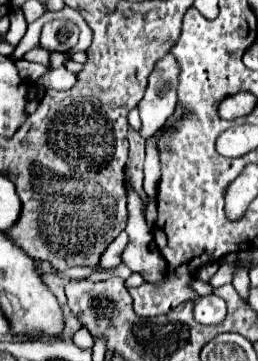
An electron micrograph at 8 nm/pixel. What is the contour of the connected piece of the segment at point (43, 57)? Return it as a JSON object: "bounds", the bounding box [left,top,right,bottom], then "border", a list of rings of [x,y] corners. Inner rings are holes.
{"bounds":[24,48,50,68],"border":[[[32,48],[30,52],[24,54],[24,58],[32,60],[32,62],[40,62],[40,64],[44,64],[44,66],[50,68],[50,54],[46,50],[42,50],[42,48]]]}

